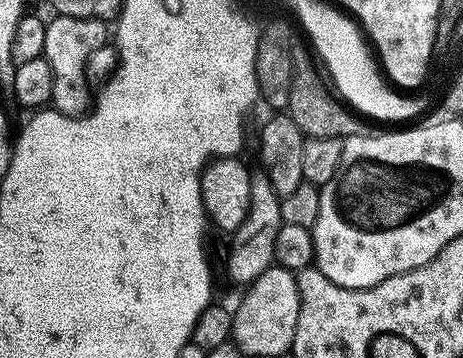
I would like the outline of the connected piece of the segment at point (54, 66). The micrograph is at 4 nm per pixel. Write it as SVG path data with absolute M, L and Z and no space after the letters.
M54 16L46 24L47 39L45 40L44 56L51 63L51 71L55 75L55 91L51 102L52 108L66 117L80 117L90 108L91 88L85 78L85 68L91 55L99 51L111 37L108 24L94 17L63 17Z

